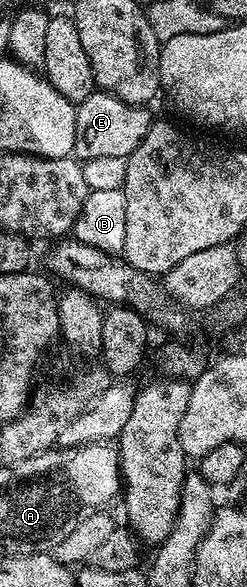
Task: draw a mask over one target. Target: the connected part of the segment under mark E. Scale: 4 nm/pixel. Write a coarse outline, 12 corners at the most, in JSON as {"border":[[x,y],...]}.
{"border":[[93,92],[77,105],[72,156],[128,159],[154,114]]}

